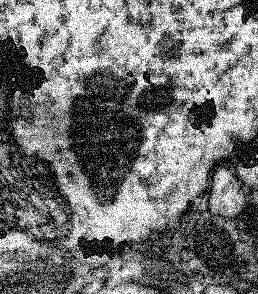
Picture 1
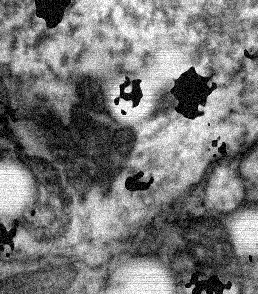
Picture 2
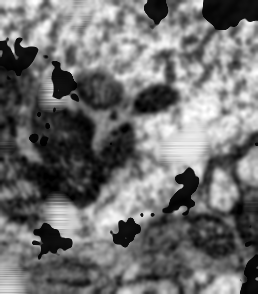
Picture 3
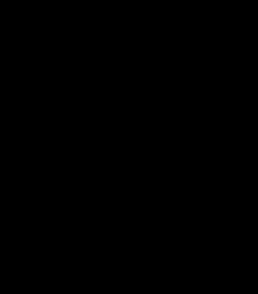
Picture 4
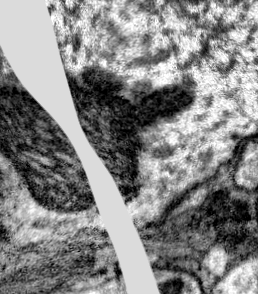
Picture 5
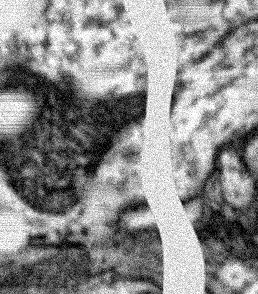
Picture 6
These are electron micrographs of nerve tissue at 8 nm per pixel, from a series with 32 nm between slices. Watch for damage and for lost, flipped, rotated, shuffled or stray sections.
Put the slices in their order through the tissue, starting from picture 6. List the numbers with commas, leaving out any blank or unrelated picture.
6, 5, 3, 2, 1

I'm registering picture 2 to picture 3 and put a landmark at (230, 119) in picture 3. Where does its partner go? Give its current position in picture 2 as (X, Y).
(238, 118)

